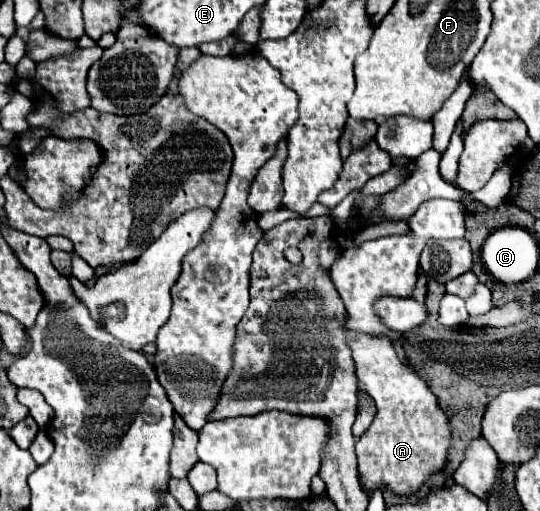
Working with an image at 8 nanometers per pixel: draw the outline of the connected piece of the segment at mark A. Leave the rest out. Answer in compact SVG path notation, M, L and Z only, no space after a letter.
M346 320L342 322L342 330L356 362L358 384L376 402L376 416L356 442L360 482L364 490L370 492L388 486L396 494L414 494L422 482L446 462L450 446L448 418L426 382L420 380L410 366L400 362L394 342L388 336L348 330Z

